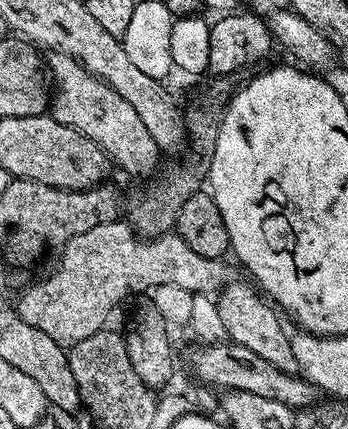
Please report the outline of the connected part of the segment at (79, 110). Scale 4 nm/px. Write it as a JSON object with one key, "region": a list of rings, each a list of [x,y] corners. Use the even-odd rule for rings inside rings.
{"region":[[[49,52],[46,69],[54,86],[50,93],[50,115],[54,120],[86,135],[86,139],[103,149],[108,154],[109,162],[115,168],[117,165],[122,172],[132,177],[148,178],[157,172],[156,164],[162,157],[162,150],[154,143],[150,131],[146,131],[138,111],[134,111],[134,107],[130,107],[118,91],[114,91],[105,81],[99,81],[65,53]]]}

